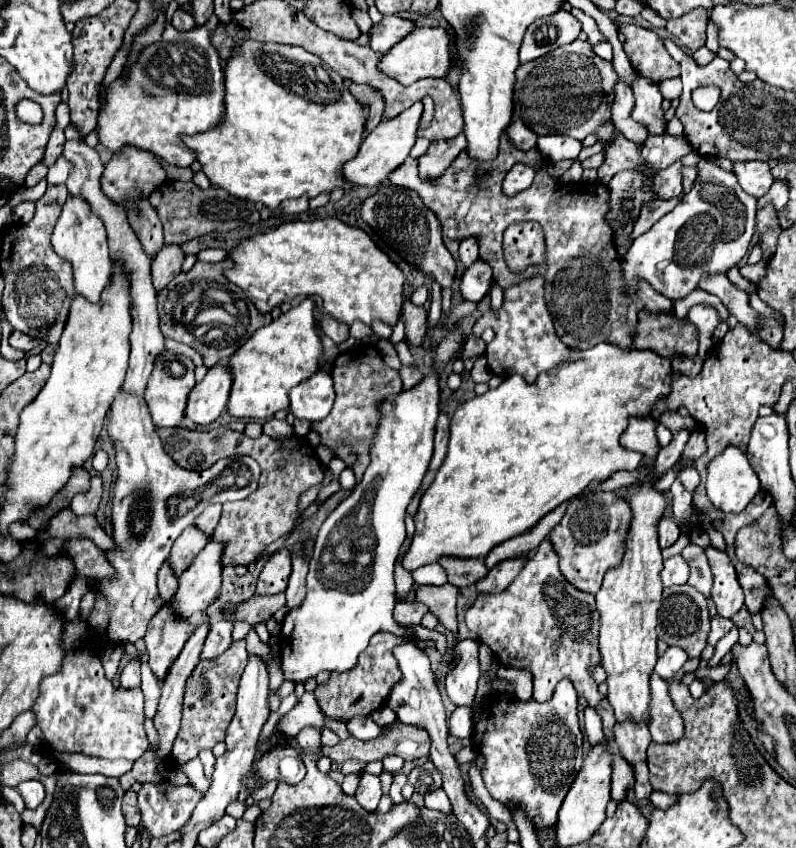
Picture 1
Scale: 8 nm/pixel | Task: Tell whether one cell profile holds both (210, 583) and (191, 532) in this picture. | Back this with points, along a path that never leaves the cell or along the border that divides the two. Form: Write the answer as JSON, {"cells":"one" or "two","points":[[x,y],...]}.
{"cells":"two","points":[[179,578],[192,564],[198,553],[208,544],[210,539]]}

